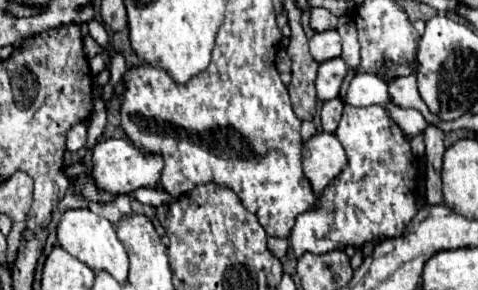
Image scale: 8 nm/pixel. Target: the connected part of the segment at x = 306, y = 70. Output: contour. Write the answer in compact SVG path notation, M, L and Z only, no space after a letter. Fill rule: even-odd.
M299 22L289 24L291 26L291 40L287 54L293 60L293 78L289 88L293 112L299 120L313 120L317 96L315 96L315 76L319 64L311 58L307 38L303 34L303 28Z

